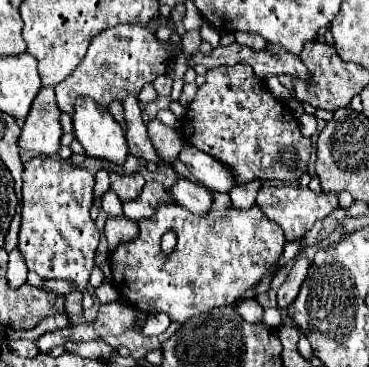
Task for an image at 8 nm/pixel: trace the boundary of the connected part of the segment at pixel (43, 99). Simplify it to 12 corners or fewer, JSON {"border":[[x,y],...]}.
{"border":[[43,87],[25,119],[19,147],[55,155],[63,131],[53,87]]}

